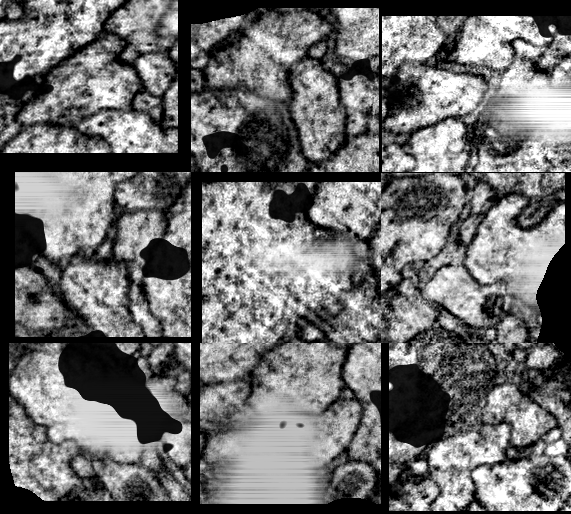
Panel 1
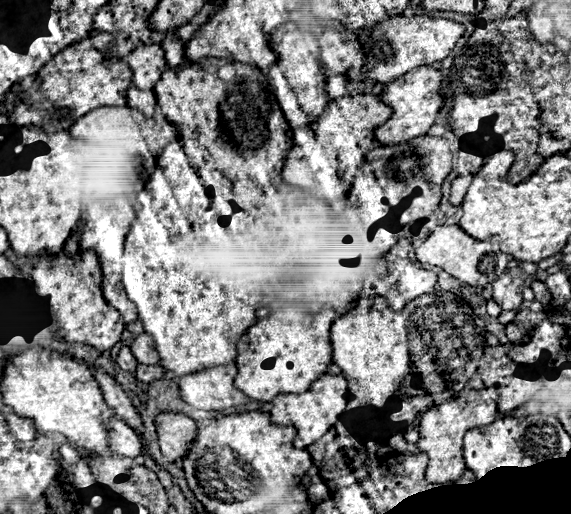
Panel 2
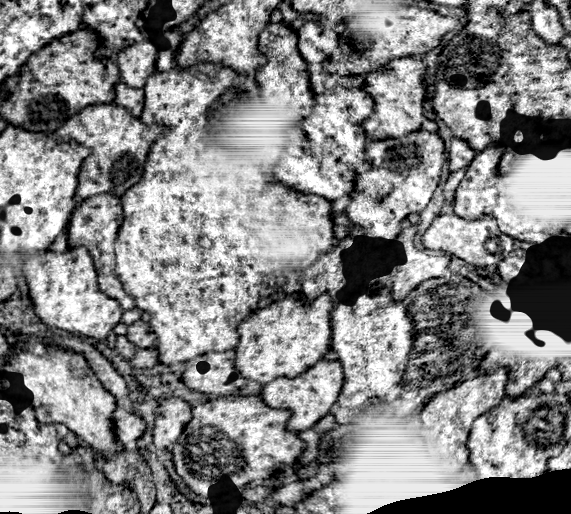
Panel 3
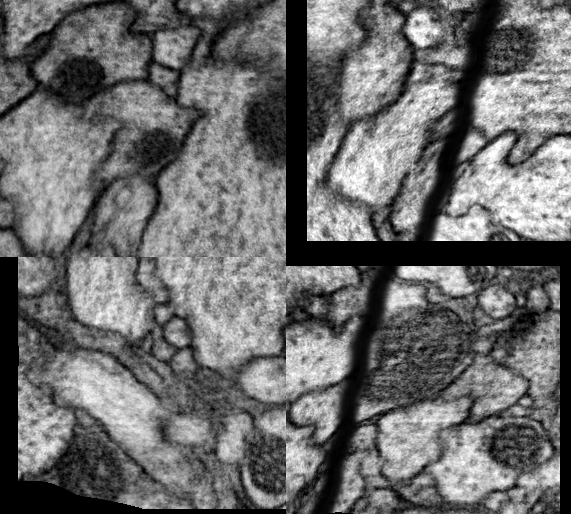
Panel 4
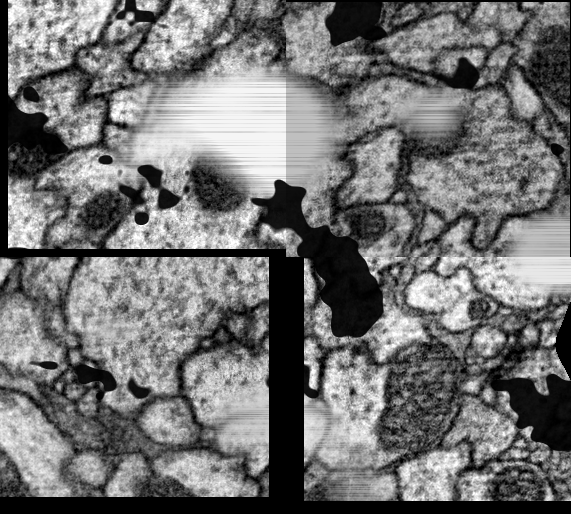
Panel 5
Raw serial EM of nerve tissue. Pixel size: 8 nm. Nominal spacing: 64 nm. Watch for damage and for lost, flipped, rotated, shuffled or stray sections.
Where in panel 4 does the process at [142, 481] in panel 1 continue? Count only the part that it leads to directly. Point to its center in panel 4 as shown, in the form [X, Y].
[191, 479]

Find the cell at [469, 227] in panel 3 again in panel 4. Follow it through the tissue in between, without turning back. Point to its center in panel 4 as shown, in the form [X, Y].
[460, 273]

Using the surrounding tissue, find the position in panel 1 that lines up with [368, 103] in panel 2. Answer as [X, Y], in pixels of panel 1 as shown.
[386, 155]

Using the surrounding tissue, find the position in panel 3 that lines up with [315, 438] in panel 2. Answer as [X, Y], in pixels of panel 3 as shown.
[306, 424]

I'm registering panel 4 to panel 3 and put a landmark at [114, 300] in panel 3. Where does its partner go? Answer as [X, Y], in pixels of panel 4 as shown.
[152, 292]

